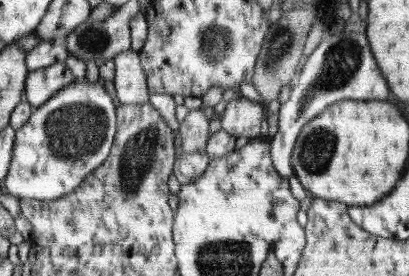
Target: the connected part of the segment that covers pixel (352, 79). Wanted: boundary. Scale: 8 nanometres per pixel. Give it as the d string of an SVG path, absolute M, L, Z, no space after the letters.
M346 29L325 35L302 68L291 84L289 99L280 104L279 131L272 138L268 138L273 167L287 180L295 176L291 167L291 156L299 133L325 107L340 100L385 101L392 98L390 87L371 52L365 32Z

